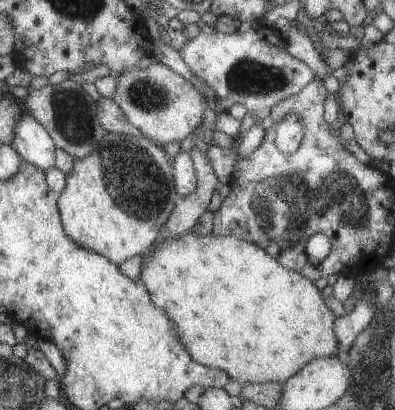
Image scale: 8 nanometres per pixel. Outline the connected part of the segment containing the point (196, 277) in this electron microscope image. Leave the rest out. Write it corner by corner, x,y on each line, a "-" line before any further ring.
188,231
177,237
166,237
164,235
164,239
161,240
157,249
154,249
151,253
145,251
144,254
147,257
139,267
139,280
145,286
152,304
166,313
166,316
177,330
177,338
181,341
182,346
185,346
188,356
194,362
213,369
223,370
231,380
236,380
241,385
245,385
246,383
267,383
270,381
284,382
288,377
297,373
310,359
339,355
333,333
335,316
324,305
321,298
322,294
314,287
313,281
309,281
289,268
280,266
267,252
264,252
255,244
230,235
214,236
209,234
203,236

